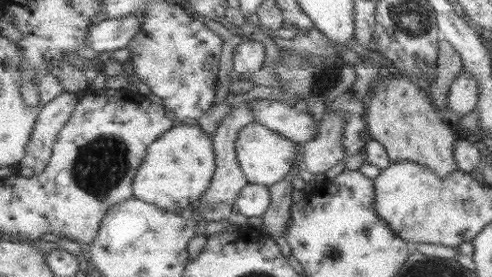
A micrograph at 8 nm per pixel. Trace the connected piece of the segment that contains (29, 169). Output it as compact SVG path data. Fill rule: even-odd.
M67 91L44 108L28 146L28 154L18 164L24 176L40 176L53 158L62 129L68 125L80 103L80 94Z

